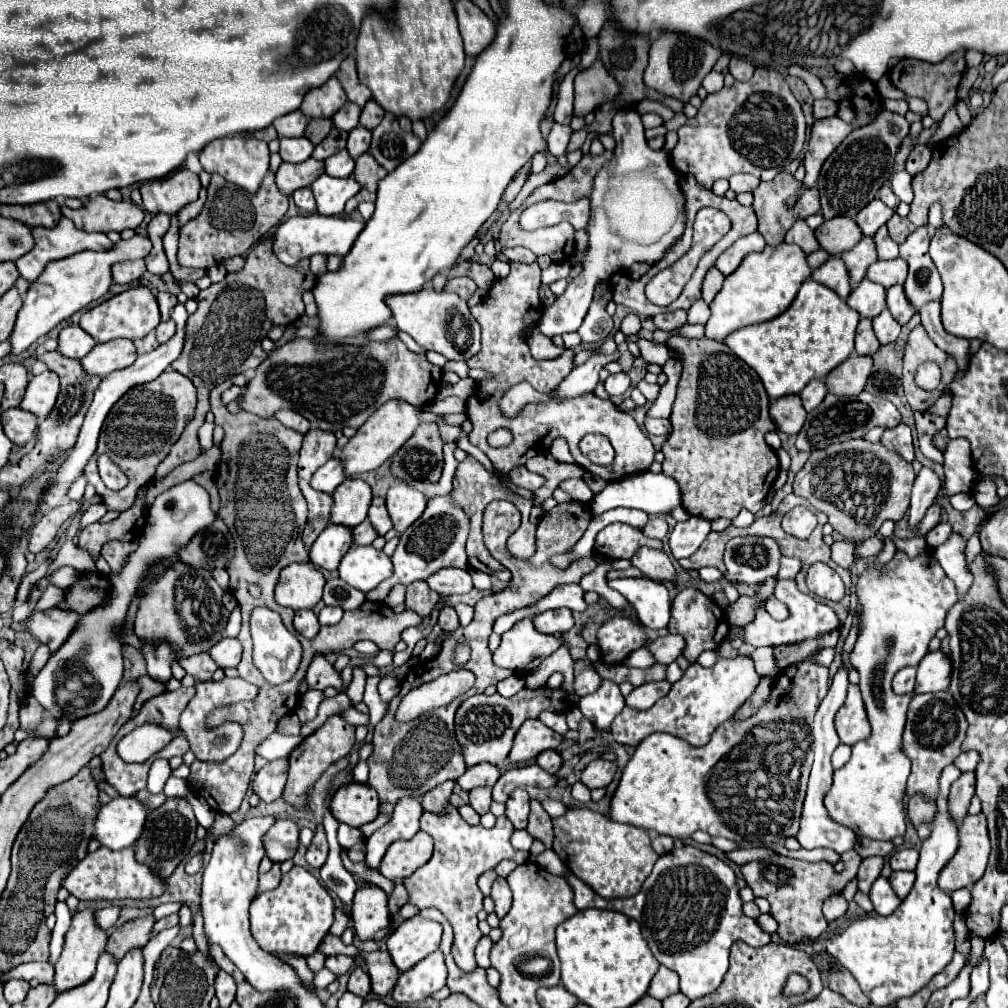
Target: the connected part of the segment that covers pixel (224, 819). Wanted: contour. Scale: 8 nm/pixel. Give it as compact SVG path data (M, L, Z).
M217 814L217 820L215 820L215 826L209 830L209 834L213 834L213 832L219 832L219 834L225 834L225 832L229 832L231 828L235 826L235 822L231 820L231 816L229 814Z

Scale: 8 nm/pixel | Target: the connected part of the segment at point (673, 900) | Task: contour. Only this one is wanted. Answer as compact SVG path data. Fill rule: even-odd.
M683 846L669 854L659 856L651 876L645 880L639 894L633 898L617 898L605 900L597 896L589 886L581 882L577 876L569 874L567 882L573 884L575 906L579 910L599 908L599 910L615 910L625 916L631 916L641 924L643 938L647 940L653 956L667 968L675 970L681 978L681 992L689 1000L697 1000L707 996L719 988L723 976L727 972L729 948L733 942L743 940L745 944L759 948L771 942L771 936L761 930L757 920L747 918L741 910L739 886L735 872L719 858L695 848ZM663 914L663 920L647 922L643 916Z

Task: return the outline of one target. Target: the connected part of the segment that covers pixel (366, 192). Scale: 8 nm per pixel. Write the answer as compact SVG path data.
M365 152L365 154L359 156L359 158L355 158L353 178L355 178L363 188L359 190L357 196L353 196L353 198L347 202L345 214L351 214L361 200L375 200L377 184L379 184L381 178L385 178L385 174L387 174L387 170L385 170L381 164L377 164L377 160L375 160L369 152Z

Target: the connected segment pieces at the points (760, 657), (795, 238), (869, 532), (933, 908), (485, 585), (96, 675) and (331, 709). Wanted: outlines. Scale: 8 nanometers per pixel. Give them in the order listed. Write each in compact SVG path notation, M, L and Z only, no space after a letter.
M757 648L753 654L753 664L755 664L755 672L759 676L765 676L765 674L771 674L773 672L773 678L777 678L779 672L775 672L775 660L773 660L773 648Z
M797 220L797 222L793 224L793 228L791 228L791 230L787 232L787 236L785 236L785 242L801 246L805 254L811 254L811 252L819 250L819 242L817 242L817 238L815 238L815 232L807 226L805 220Z
M863 438L831 444L829 448L813 450L813 466L805 466L795 480L795 494L807 498L817 510L829 516L829 524L843 538L855 544L877 534L885 520L901 520L909 508L909 494L915 480L915 470L897 452L885 450L883 444L873 444Z
M945 766L939 778L937 814L931 822L931 834L923 840L919 864L915 868L917 880L909 896L901 902L899 912L891 916L865 916L855 920L845 932L827 940L827 952L845 966L861 990L869 996L873 1006L891 1006L903 996L913 996L929 984L929 980L945 968L955 952L953 944L953 904L951 896L937 886L937 876L943 866L953 858L959 846L957 822L949 814L947 796L951 784L959 778L957 766Z
M471 569L469 572L472 577L473 585L475 588L479 590L491 590L491 579L488 574L473 569Z
M195 480L181 482L165 492L161 492L153 506L149 508L149 526L147 534L141 538L137 552L133 552L121 570L121 574L111 574L113 590L105 606L99 606L81 616L77 628L67 638L67 642L55 652L45 668L33 680L33 698L55 718L77 720L77 696L83 698L83 716L101 712L111 700L123 678L123 656L117 626L127 616L129 602L133 600L139 582L145 576L145 570L161 558L177 556L177 552L203 528L215 520L215 514L209 504L209 494Z
M339 694L333 696L333 698L325 698L325 700L321 702L321 706L319 706L317 716L315 716L309 724L303 724L303 726L301 726L301 736L307 738L307 736L313 734L319 726L323 726L323 722L327 720L327 716L331 716L331 714L341 714L341 712L347 710L347 708L351 708L349 698L339 698Z

